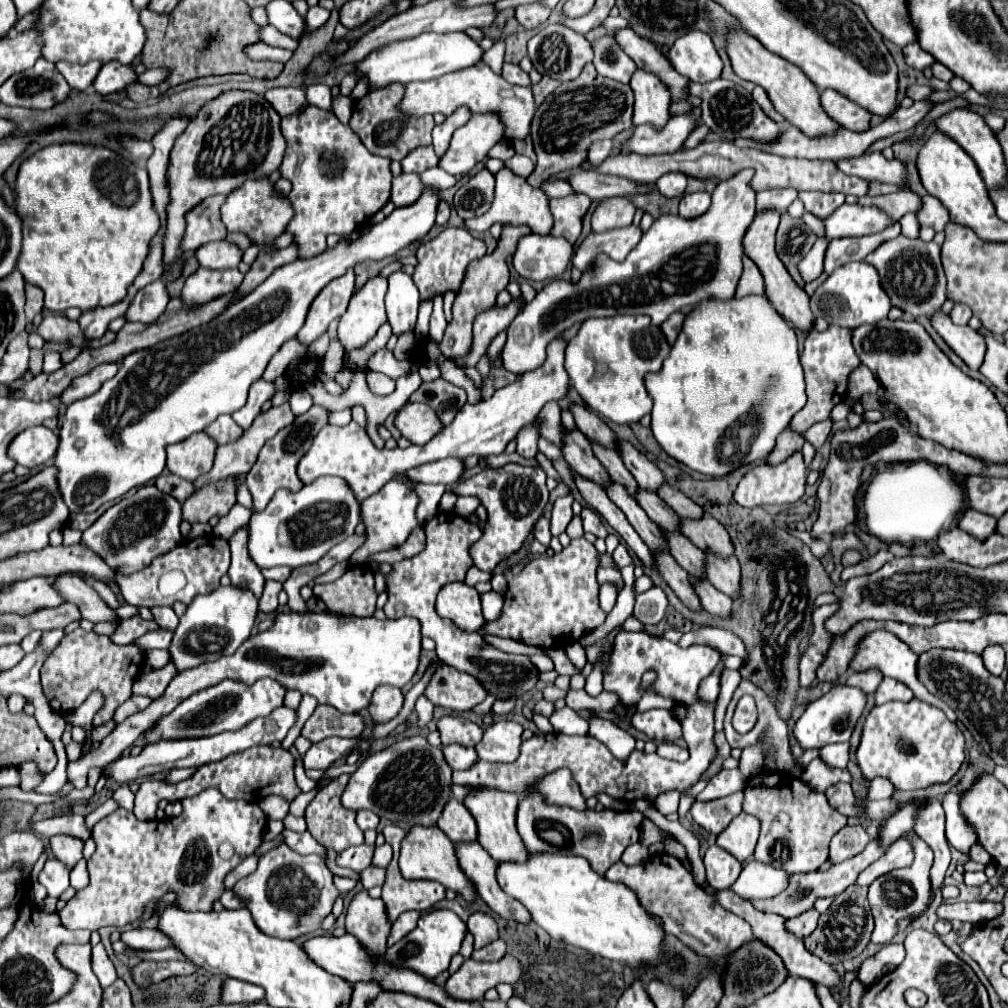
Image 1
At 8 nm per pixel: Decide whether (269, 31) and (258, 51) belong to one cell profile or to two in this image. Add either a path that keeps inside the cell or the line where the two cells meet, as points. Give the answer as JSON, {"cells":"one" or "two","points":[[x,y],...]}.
{"cells":"two","points":[[261,41],[265,42],[266,44],[269,44],[270,46],[280,47],[286,50],[293,51]]}

